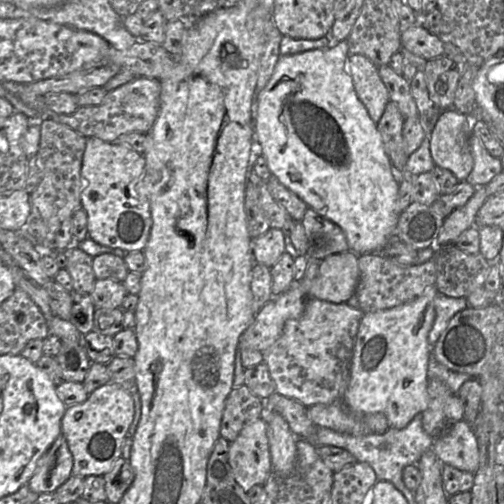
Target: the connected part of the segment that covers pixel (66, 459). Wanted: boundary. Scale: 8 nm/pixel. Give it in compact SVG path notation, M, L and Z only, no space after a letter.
M60 434L41 456L27 485L36 493L54 492L71 475L73 457L65 437Z

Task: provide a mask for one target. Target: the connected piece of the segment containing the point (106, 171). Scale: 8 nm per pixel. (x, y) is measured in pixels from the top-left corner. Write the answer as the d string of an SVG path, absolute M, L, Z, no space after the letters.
M97 137L86 139L81 165L81 206L87 215L89 238L125 252L143 251L152 226L150 203L143 187L144 170L144 155L130 147Z

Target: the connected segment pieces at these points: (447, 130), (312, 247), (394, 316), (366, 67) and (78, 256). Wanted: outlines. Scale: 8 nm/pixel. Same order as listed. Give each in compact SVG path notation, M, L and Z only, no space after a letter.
M454 109L443 110L432 131L430 153L435 166L451 171L465 181L474 158L469 144L471 118Z
M308 208L301 222L308 240L307 256L324 260L349 250L343 230L314 209Z
M433 285L432 287L427 287L424 293L418 297L417 299L396 306L391 309L386 310L380 310L375 312L369 312L365 313L363 318L361 319L360 326L358 329L355 345L354 345L354 353L353 353L353 359L351 364L351 370L350 370L350 382L348 385L348 388L341 400L337 400L331 404L315 404L311 407L308 407L308 415L312 422L317 427L326 427L330 428L332 430L335 430L337 432L343 432L355 436L363 436L363 435L369 435L369 434L376 434L372 433L370 429L368 429L363 421L362 417L367 414L377 413L381 412L383 413L388 421L388 426L402 429L406 427L409 422L417 415L422 413L424 410L427 409L429 404L429 395L428 395L428 363L429 363L429 355L430 355L430 343L429 343L429 333L434 325L435 318L436 318L436 312L435 312L435 297L439 293L436 285Z
M349 54L348 71L352 76L357 97L367 108L372 120L378 124L387 103L388 90L383 83L378 66L361 54Z
M75 243L66 248L64 253L67 257L65 269L71 276L73 291L91 293L96 280L92 268L93 257L81 250Z

